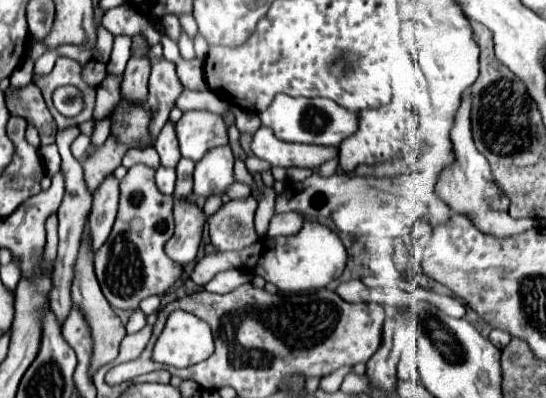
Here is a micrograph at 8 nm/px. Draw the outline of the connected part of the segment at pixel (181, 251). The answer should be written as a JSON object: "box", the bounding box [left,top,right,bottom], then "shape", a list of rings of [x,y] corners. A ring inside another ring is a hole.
{"box":[165,201,205,267],"shape":[[[175,201],[173,215],[175,215],[175,233],[167,241],[165,253],[181,267],[185,267],[197,257],[205,215],[191,201]]]}

